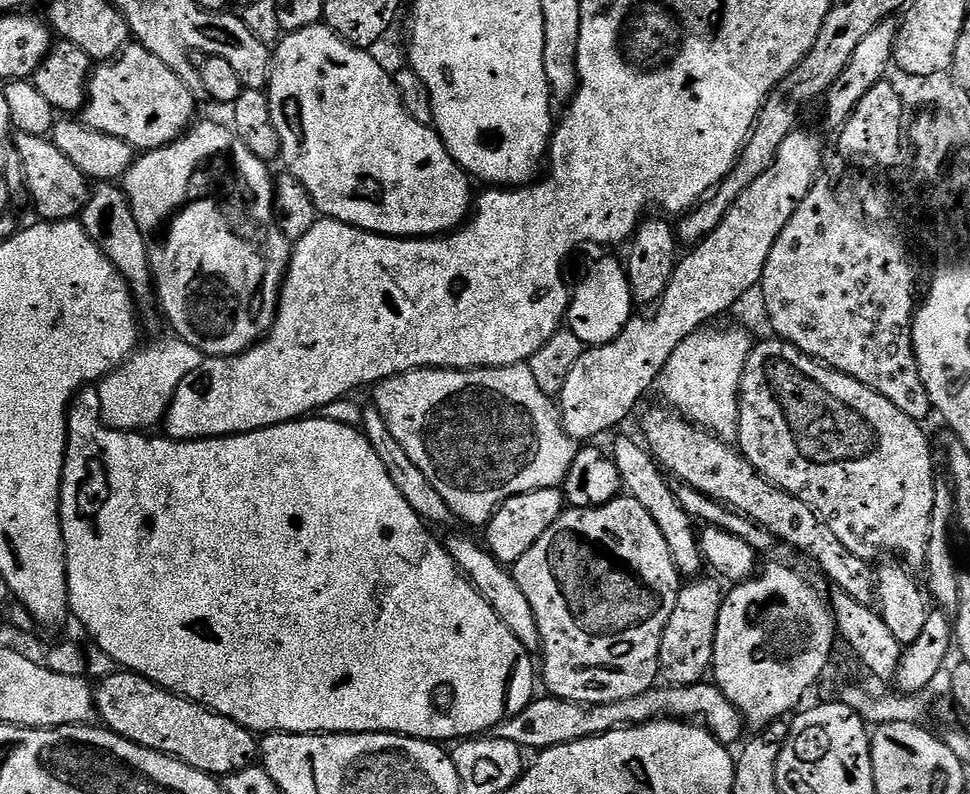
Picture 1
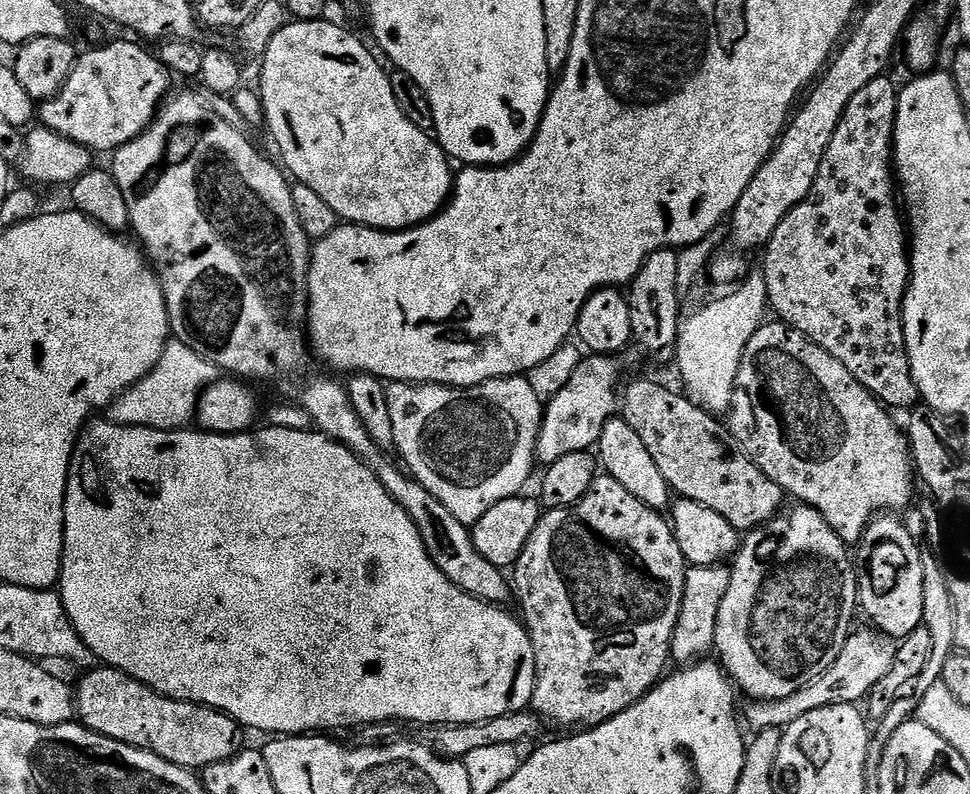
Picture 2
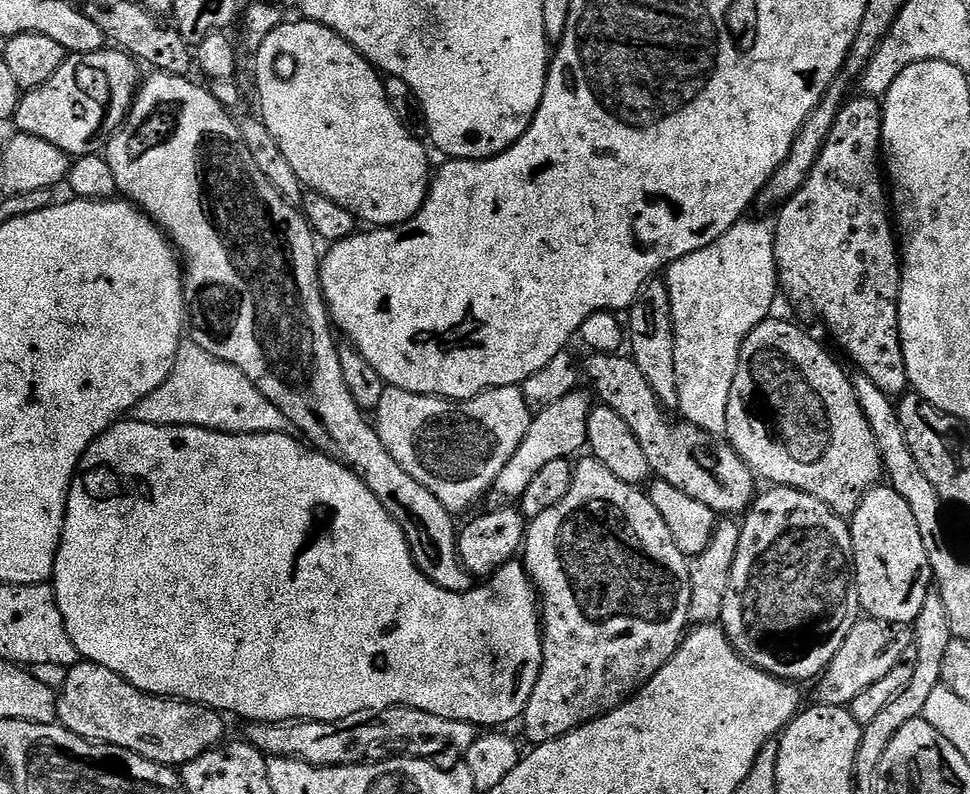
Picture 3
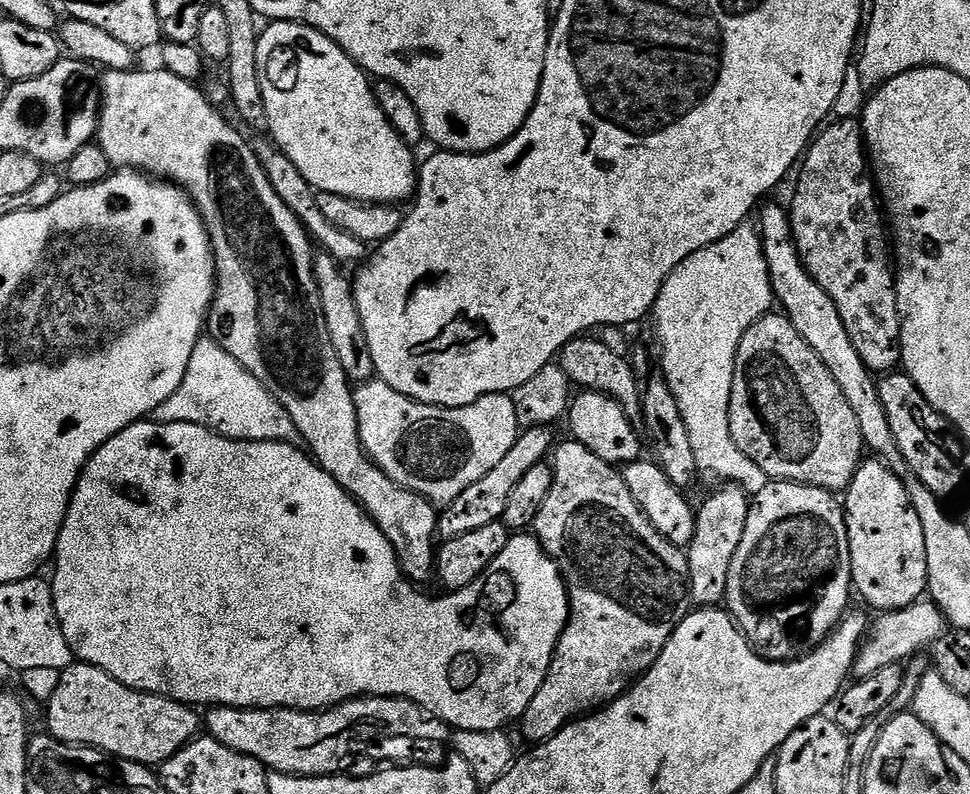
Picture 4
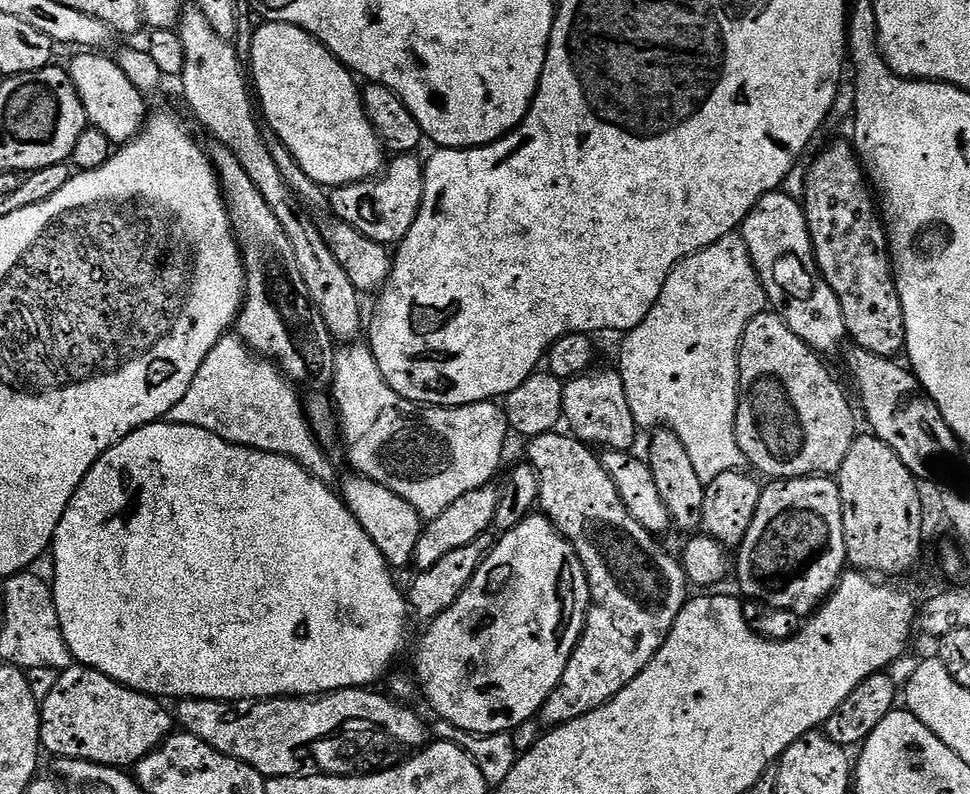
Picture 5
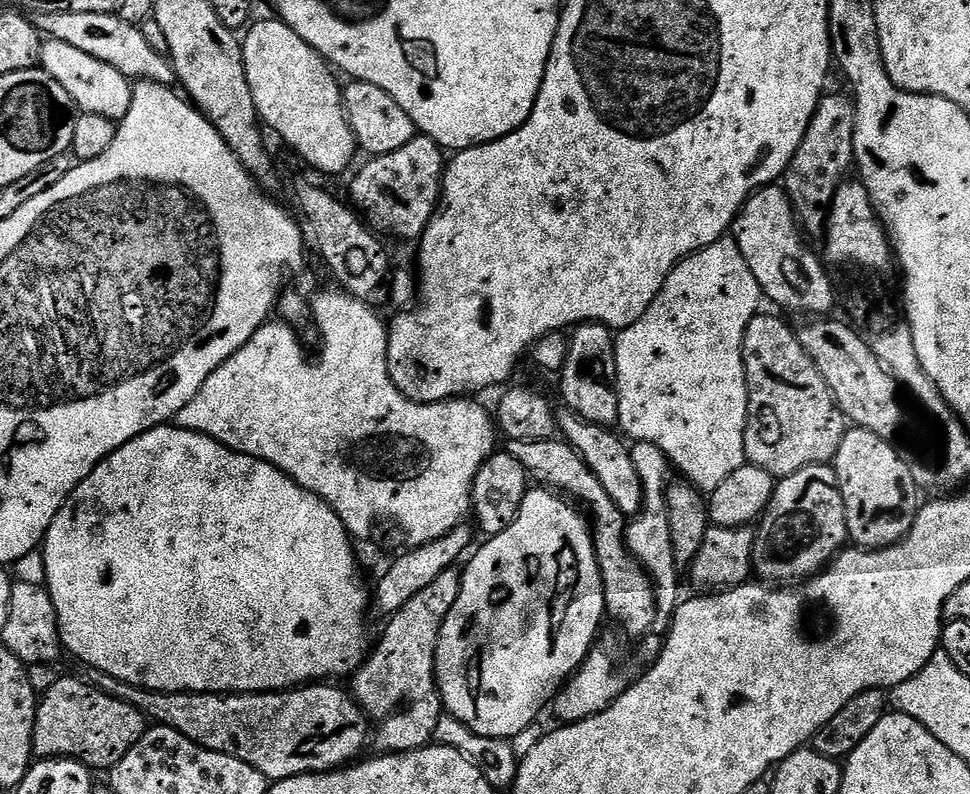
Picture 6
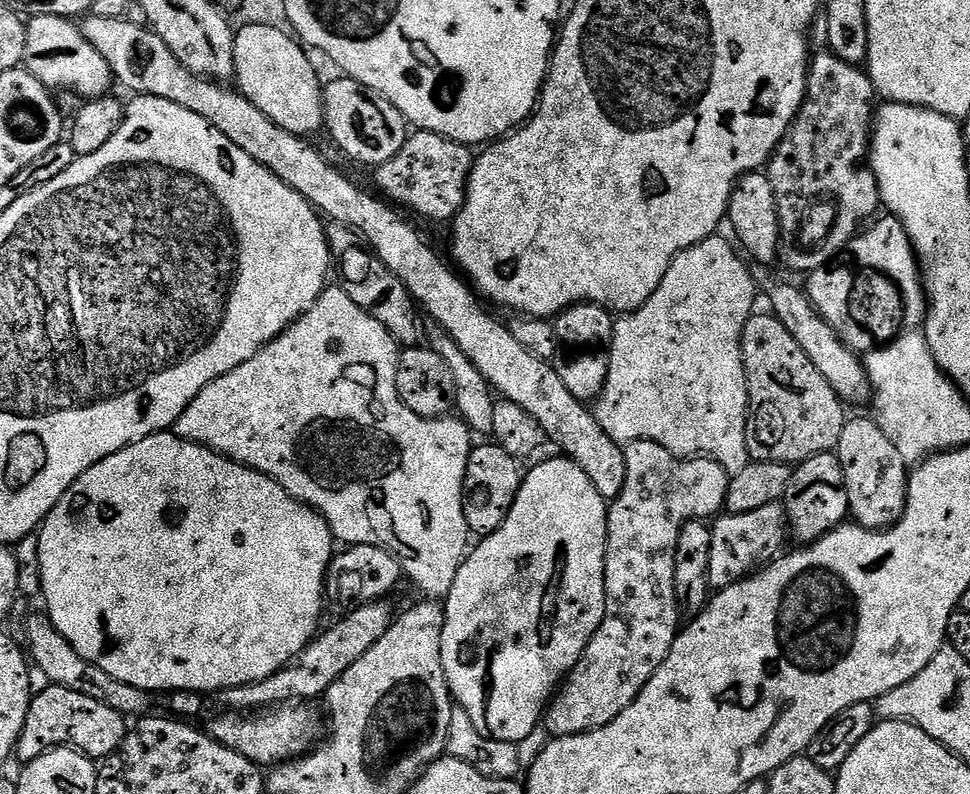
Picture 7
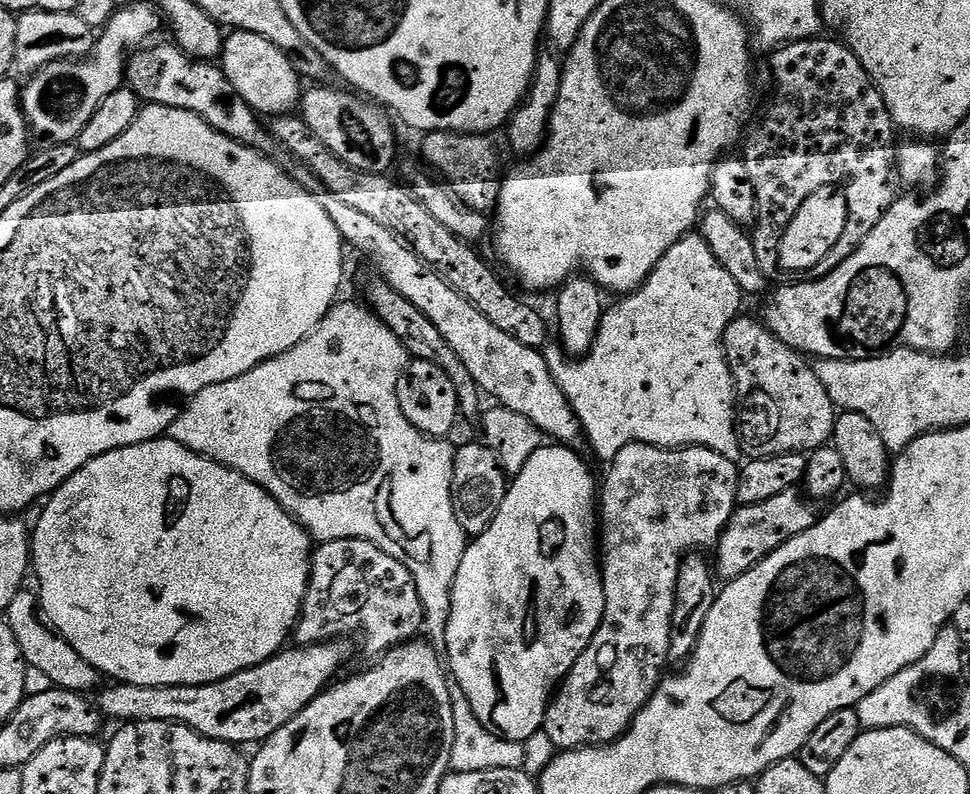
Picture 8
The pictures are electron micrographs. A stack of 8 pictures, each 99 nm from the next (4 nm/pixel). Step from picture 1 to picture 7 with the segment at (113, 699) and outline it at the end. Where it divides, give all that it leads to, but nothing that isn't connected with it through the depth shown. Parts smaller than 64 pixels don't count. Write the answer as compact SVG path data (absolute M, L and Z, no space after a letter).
M51 686L42 693L33 695L30 714L26 714L26 726L22 726L22 734L18 738L14 756L17 761L20 759L20 762L27 762L38 758L45 750L71 745L77 752L89 756L94 762L103 762L120 749L120 744L128 735L129 725L124 724L127 724L126 717L118 714L118 710L110 710L110 706L102 706L102 702L94 698L86 698L86 694L74 694L74 690Z

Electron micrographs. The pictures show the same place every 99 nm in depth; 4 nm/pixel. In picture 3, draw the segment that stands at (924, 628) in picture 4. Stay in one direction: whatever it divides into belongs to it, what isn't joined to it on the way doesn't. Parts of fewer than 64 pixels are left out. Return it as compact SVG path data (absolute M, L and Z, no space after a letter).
M871 618L857 620L850 634L846 634L842 650L834 654L830 666L824 671L823 676L819 677L815 685L815 703L839 708L851 706L854 698L862 694L862 690L874 686L874 682L882 682L882 678L886 678L886 674L890 674L890 670L898 666L898 662L910 651L913 644L913 633L903 624L891 624Z

